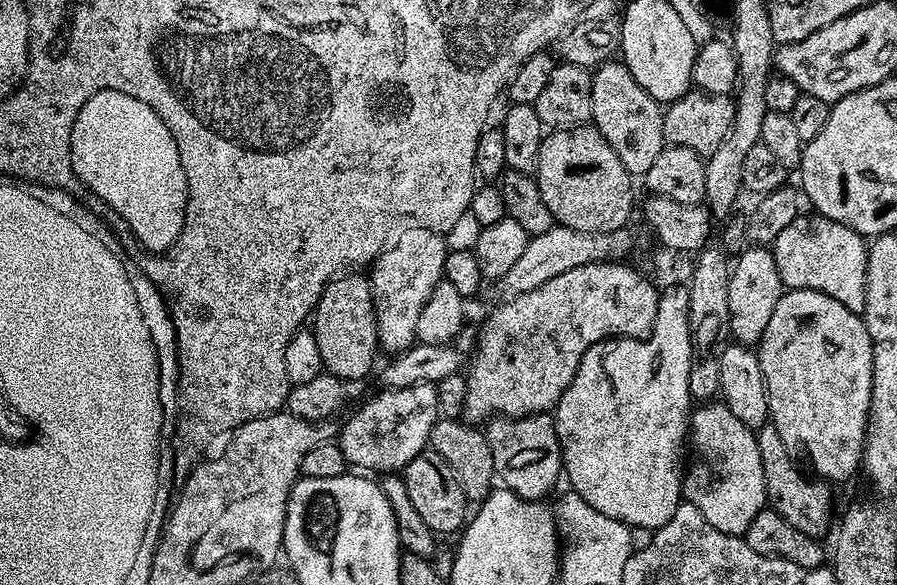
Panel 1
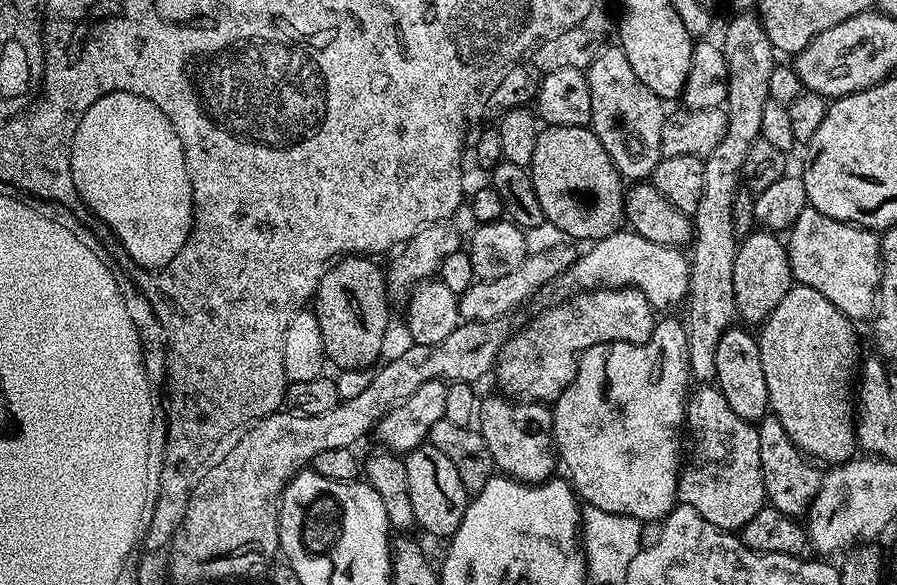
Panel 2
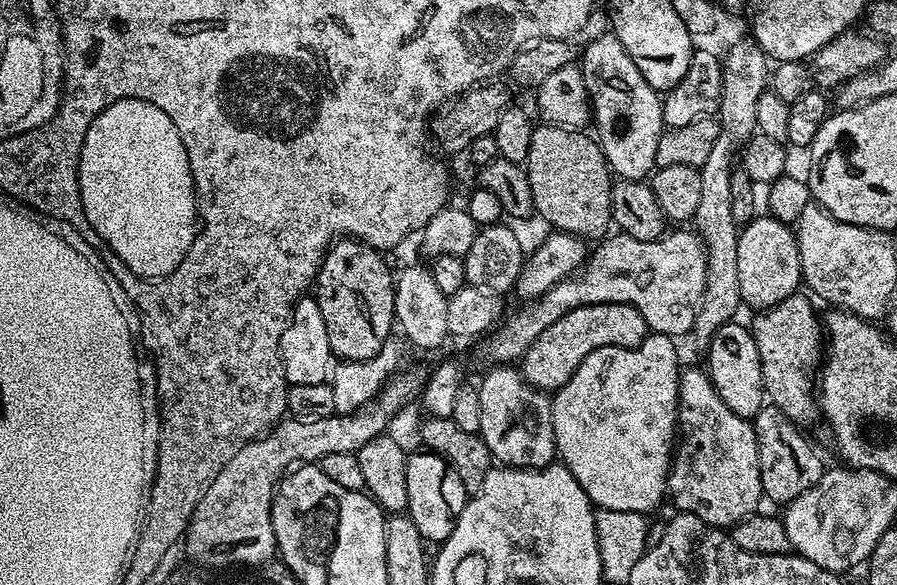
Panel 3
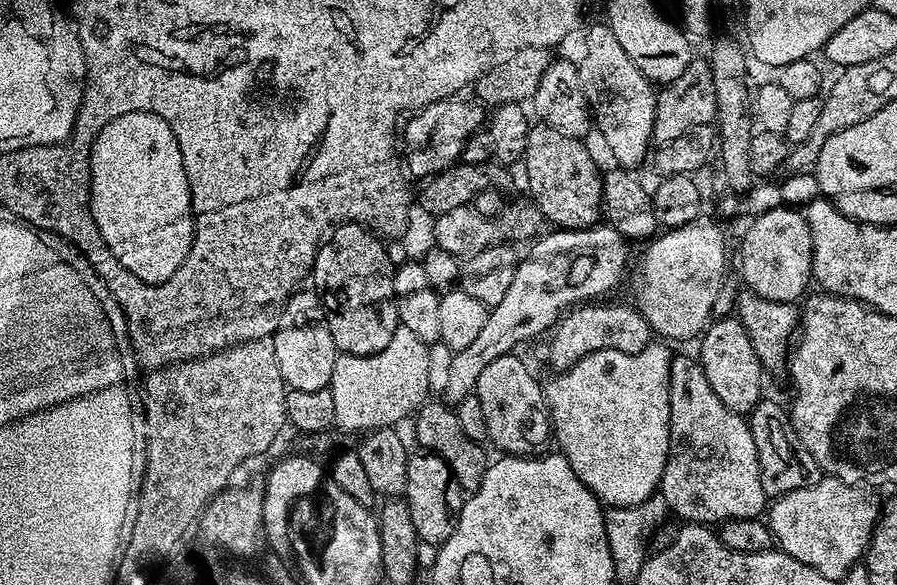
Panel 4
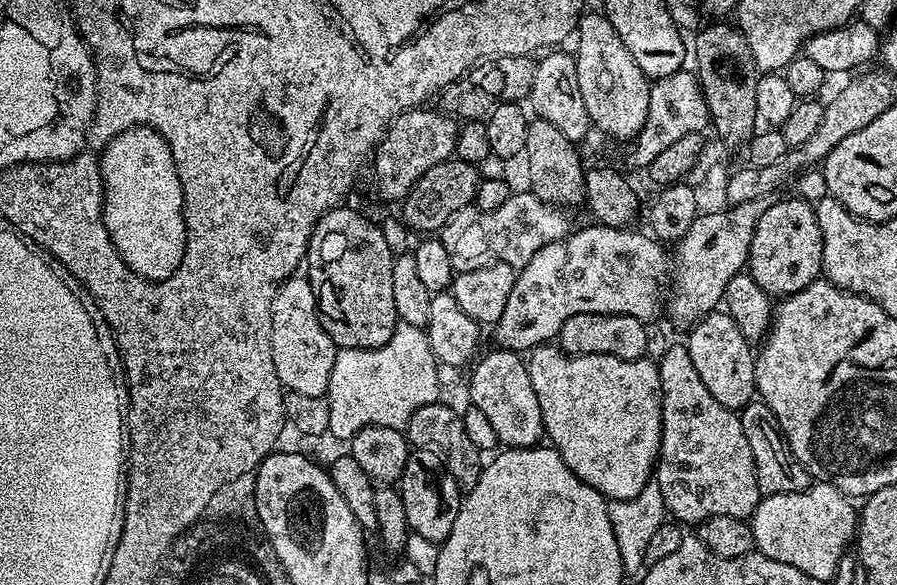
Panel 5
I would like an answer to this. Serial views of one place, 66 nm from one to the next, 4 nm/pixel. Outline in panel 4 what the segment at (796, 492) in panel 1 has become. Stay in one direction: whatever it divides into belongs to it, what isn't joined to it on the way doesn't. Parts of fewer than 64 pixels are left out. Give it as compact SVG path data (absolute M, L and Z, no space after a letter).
M761 398L754 410L747 417L750 434L754 438L754 450L758 450L758 470L762 478L762 490L765 497L785 496L794 490L802 490L806 486L814 486L821 480L822 473L818 462L802 446L798 434L792 429L790 412L776 400Z

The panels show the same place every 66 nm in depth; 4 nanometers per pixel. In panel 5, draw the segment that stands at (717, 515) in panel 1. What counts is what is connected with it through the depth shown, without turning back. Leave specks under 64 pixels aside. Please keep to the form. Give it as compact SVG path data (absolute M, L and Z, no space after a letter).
M687 343L670 345L664 357L659 357L658 367L662 399L660 455L654 469L654 482L662 490L665 509L671 515L673 512L677 521L685 520L692 525L716 515L751 517L762 497L756 481L754 454L750 454L750 442L746 442L746 434L742 434L739 415L733 409L722 406L722 402L706 390L706 382L702 382L702 378L698 378L698 370L694 370Z

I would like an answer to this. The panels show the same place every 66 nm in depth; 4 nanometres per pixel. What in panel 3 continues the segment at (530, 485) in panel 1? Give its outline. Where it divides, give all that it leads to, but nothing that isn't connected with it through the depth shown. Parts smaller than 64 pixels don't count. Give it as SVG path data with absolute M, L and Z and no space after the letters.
M492 366L478 380L482 402L482 426L478 435L486 442L493 461L509 468L547 468L557 459L552 401L547 391L536 388L516 366Z

